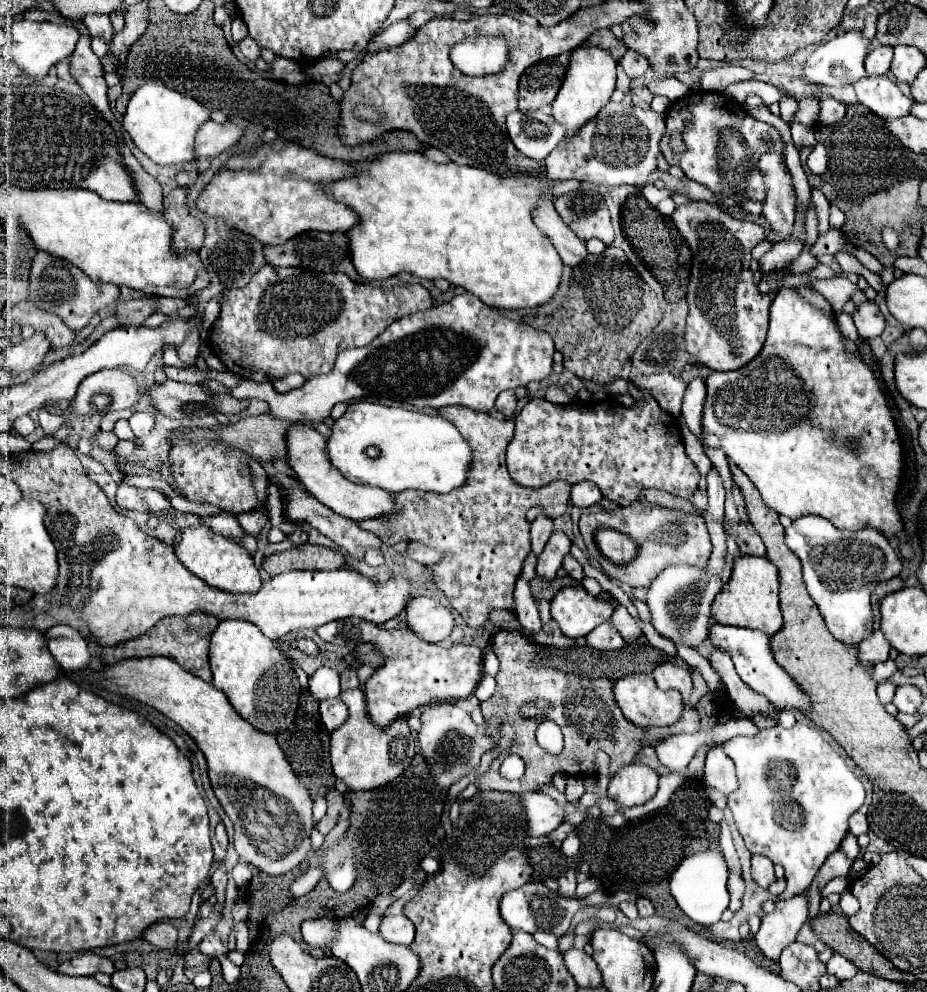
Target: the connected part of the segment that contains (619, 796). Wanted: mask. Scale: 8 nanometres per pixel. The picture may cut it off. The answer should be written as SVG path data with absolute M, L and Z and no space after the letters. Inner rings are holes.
M632 762L616 772L608 786L608 798L618 804L618 808L642 806L654 798L658 790L658 774L646 764Z

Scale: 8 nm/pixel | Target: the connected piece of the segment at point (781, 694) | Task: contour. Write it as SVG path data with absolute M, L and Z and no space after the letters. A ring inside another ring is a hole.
M714 624L710 628L710 642L716 648L722 648L730 654L738 676L758 694L764 694L776 708L792 706L798 710L808 710L808 698L798 688L798 684L776 664L772 650L770 650L770 638L764 632L748 630L748 628L736 628L736 626L722 626Z

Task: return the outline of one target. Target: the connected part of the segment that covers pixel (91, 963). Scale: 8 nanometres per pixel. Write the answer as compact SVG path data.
M82 954L76 956L68 962L62 962L58 966L60 974L70 974L70 976L94 976L96 972L104 972L104 974L112 974L114 972L114 964L110 958L102 958L96 954Z

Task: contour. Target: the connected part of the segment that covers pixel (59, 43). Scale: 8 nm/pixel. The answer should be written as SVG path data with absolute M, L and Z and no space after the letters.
M30 20L12 22L10 34L12 34L12 42L8 44L8 52L10 52L12 60L22 68L22 76L30 78L30 80L42 80L56 62L68 58L74 52L76 42L80 38L78 28L74 28L74 26L54 24L54 22L38 24L38 22L30 22Z

